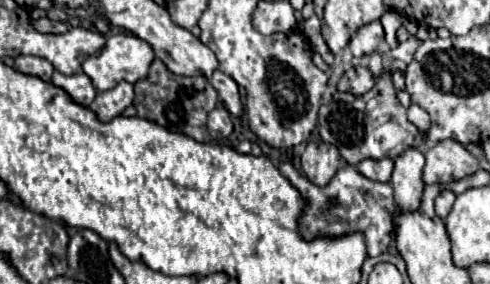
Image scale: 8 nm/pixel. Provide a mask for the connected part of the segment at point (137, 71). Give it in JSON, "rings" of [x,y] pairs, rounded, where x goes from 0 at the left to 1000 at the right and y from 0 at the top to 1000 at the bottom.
{"rings":[[[241,116],[241,123],[224,123],[216,137],[216,165],[204,173],[204,187],[196,194],[184,194],[171,222],[167,222],[167,243],[171,257],[188,278],[192,306],[204,313],[204,320],[220,320],[220,313],[233,313],[245,285],[261,285],[261,292],[278,292],[282,278],[298,278],[302,250],[306,250],[306,222],[314,215],[314,173],[282,137],[278,123],[269,116]]]}

